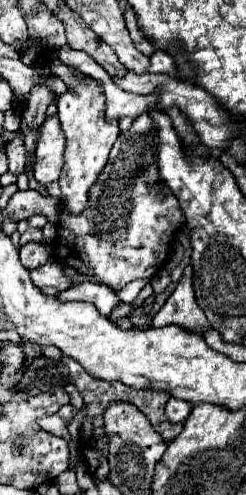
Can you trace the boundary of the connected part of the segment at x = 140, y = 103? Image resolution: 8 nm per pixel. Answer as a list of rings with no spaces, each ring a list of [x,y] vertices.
[[[109,75],[97,77],[97,81],[101,81],[103,91],[105,91],[105,119],[113,121],[113,119],[123,119],[123,117],[131,117],[137,119],[143,111],[147,111],[149,105],[157,103],[155,95],[133,95],[127,93],[119,87],[113,85],[113,81],[109,79]]]

